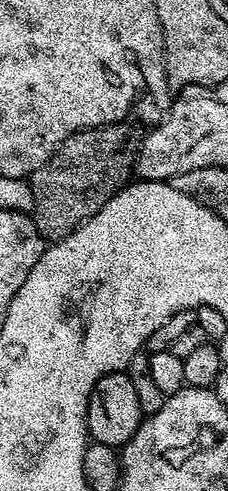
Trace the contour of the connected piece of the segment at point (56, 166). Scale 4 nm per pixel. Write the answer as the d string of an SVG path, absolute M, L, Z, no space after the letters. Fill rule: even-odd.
M124 122L74 132L51 153L49 162L29 177L35 195L33 219L44 241L54 242L73 234L132 179L141 139L138 130L134 123Z

